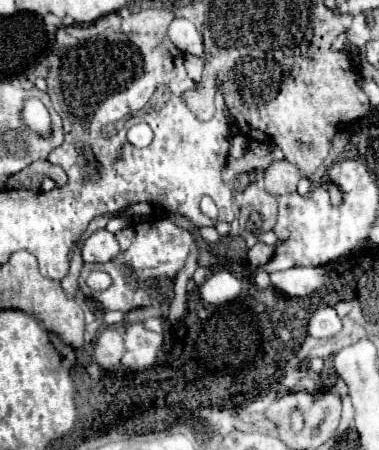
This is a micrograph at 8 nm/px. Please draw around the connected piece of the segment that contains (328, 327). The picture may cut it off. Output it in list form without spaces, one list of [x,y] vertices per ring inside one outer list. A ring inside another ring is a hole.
[[[326,306],[326,308],[318,308],[310,322],[308,322],[308,334],[312,334],[314,338],[332,338],[334,334],[338,334],[342,330],[342,320],[336,314],[334,308]]]

